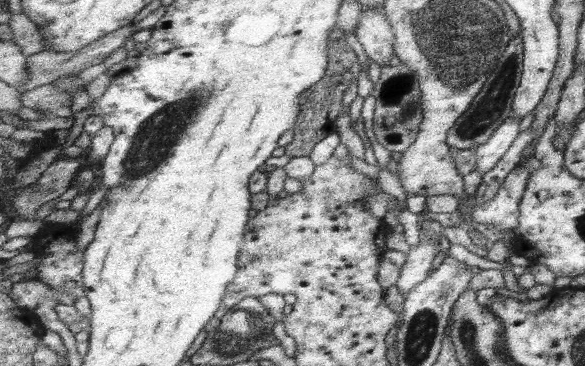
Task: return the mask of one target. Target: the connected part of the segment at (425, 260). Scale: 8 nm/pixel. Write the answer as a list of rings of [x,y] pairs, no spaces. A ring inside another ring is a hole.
[[[436,236],[432,238],[420,238],[420,242],[407,256],[407,263],[402,267],[400,279],[396,284],[399,291],[406,296],[419,286],[426,278],[429,278],[433,270],[433,260],[437,258]]]

